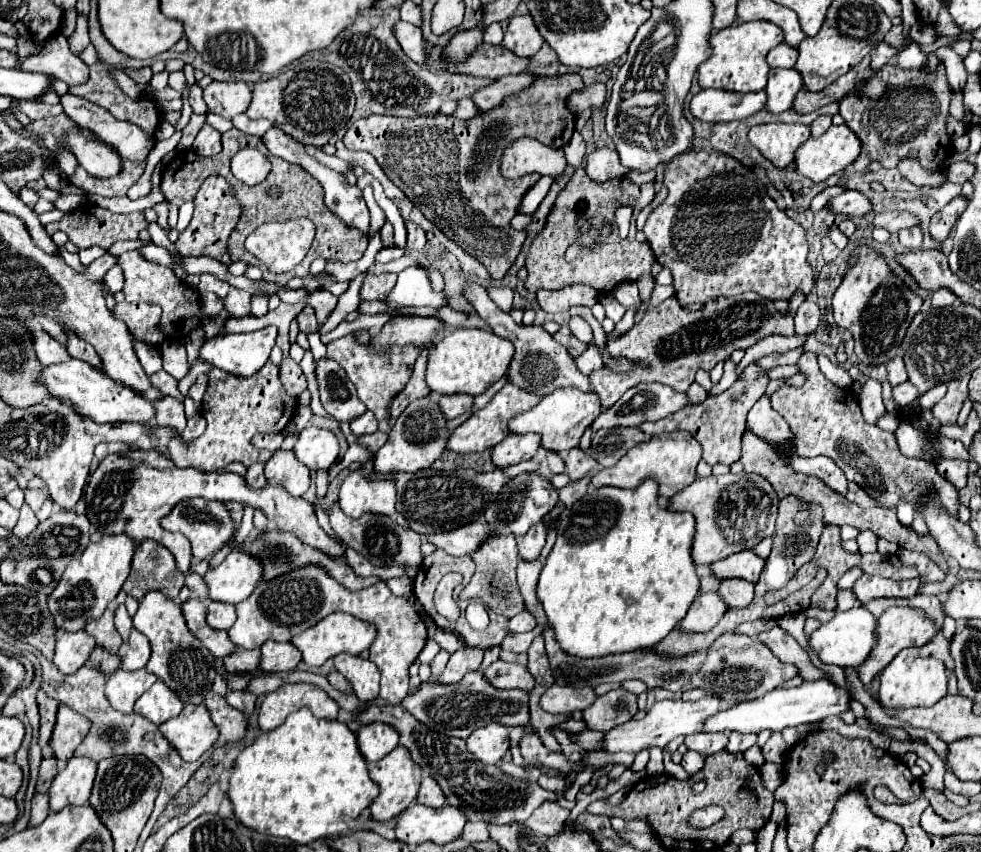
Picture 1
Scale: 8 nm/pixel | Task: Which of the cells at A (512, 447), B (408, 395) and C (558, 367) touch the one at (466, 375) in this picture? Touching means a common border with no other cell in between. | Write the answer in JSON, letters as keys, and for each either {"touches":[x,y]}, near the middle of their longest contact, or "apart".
{"A":"apart","B":{"touches":[425,373]},"C":{"touches":[511,343]}}

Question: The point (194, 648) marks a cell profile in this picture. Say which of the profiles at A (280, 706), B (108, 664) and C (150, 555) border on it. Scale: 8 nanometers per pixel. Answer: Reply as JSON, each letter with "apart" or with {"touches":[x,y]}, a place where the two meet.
{"A":"apart","B":"apart","C":{"touches":[162,595]}}

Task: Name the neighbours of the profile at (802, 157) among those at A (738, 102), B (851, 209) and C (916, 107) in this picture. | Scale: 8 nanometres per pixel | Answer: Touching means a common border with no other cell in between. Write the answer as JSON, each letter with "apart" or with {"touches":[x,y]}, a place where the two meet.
{"A":"apart","B":"apart","C":{"touches":[858,140]}}

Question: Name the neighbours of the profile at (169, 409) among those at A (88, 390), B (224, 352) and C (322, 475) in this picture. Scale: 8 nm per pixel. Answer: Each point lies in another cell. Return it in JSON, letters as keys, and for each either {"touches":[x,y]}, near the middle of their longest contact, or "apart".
{"A":{"touches":[154,411]},"B":"apart","C":"apart"}

